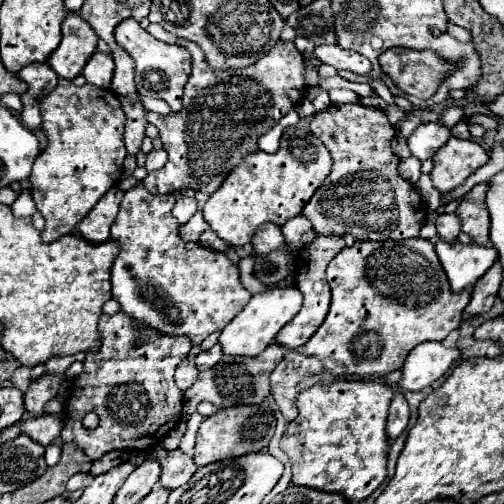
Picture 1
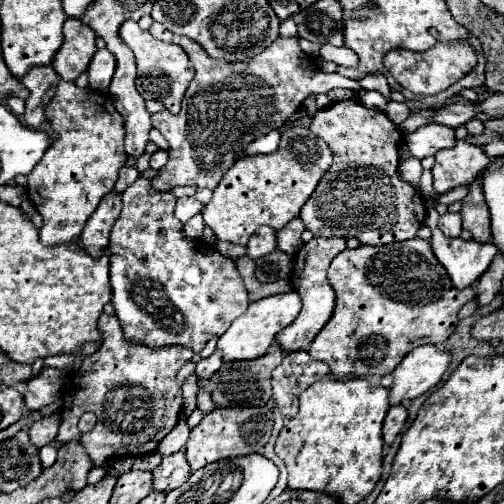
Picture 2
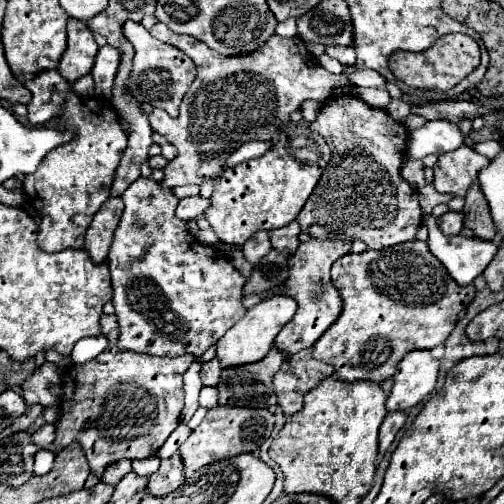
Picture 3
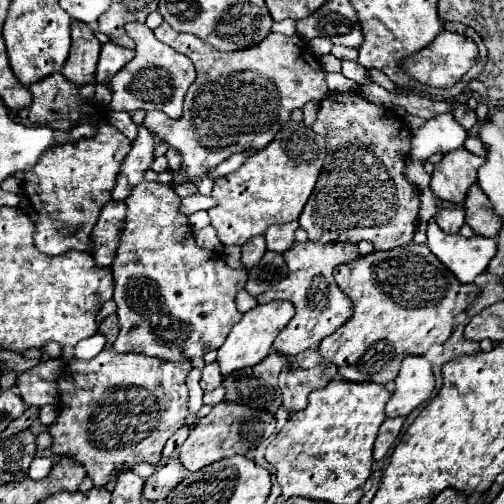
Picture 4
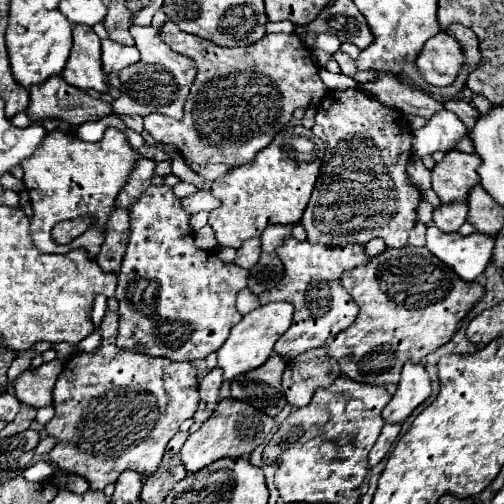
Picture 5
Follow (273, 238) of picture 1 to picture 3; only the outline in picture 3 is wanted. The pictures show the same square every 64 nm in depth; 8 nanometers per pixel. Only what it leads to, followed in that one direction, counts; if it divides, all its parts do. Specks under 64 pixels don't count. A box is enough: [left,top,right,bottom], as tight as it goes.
[244,232,272,264]

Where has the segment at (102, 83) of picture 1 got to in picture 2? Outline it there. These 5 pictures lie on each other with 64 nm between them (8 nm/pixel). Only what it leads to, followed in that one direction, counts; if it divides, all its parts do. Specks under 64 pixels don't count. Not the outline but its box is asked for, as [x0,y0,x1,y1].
[88,48,116,92]

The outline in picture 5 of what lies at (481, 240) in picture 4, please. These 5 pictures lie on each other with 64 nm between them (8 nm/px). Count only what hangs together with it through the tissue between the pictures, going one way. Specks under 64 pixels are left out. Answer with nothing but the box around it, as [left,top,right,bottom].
[426,226,494,282]

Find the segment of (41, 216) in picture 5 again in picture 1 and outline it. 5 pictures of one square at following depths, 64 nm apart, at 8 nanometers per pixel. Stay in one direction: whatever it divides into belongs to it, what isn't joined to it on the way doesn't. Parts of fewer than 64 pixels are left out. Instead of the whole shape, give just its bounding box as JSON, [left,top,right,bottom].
[28,78,126,242]

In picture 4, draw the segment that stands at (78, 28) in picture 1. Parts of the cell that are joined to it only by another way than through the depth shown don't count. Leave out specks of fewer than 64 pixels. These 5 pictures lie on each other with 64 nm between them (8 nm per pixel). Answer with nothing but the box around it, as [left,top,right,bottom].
[62,22,100,86]

